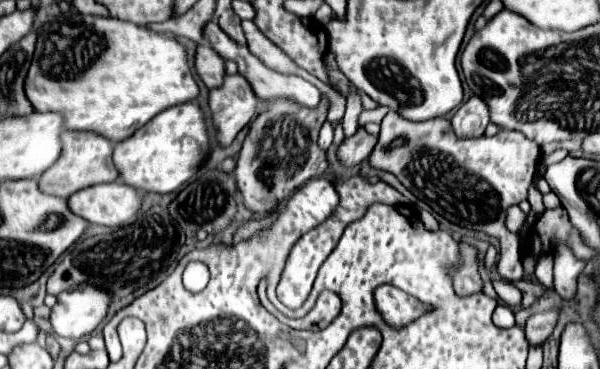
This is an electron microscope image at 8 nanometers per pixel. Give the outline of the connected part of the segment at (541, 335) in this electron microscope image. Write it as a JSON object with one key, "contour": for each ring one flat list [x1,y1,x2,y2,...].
{"contour":[[553,309,536,313,526,320,526,338,530,344,542,344,553,332,558,320,559,310]]}

